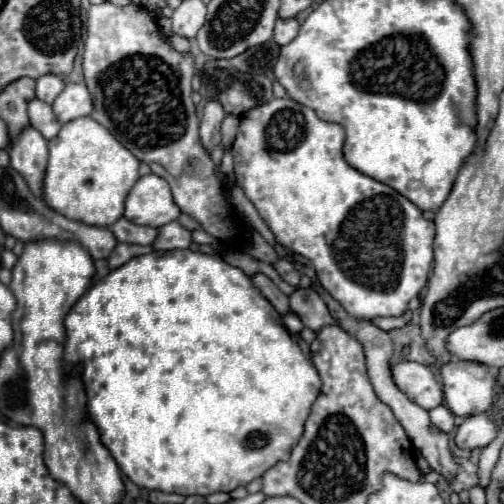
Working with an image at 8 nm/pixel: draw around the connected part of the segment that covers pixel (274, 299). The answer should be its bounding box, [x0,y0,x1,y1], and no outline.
[252,273,290,315]

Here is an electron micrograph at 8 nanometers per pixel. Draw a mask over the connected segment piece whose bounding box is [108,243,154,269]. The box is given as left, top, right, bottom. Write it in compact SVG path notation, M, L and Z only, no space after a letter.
M118 243L116 249L112 251L112 255L108 257L108 265L110 269L116 269L120 265L124 265L126 261L130 261L132 257L138 257L138 255L146 255L146 253L152 253L154 249L148 245L130 245L130 243Z

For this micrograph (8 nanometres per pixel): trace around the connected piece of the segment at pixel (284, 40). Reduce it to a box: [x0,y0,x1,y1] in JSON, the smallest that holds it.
[274,19,298,45]

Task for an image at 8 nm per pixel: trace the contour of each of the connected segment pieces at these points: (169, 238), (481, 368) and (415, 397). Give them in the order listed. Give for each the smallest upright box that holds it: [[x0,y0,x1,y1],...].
[[152,221,192,251],[440,361,498,415],[392,361,442,409]]

